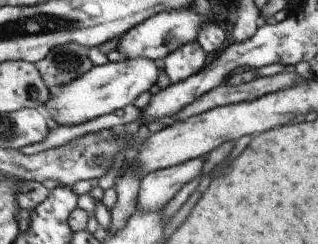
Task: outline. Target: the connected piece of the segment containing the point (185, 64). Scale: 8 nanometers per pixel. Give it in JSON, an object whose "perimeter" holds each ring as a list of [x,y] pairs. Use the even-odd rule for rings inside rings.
{"perimeter":[[[197,39],[179,46],[164,59],[164,63],[172,83],[179,83],[199,73],[210,59],[211,55]]]}

